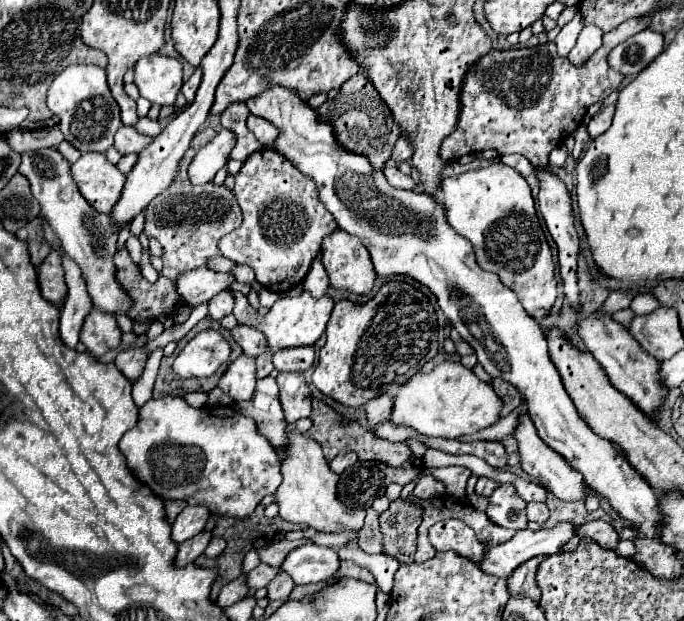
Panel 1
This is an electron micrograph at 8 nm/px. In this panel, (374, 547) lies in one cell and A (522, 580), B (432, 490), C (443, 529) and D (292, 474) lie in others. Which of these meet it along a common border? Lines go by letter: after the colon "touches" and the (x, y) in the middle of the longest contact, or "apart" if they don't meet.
A: apart
B: apart
C: apart
D: touches (364, 519)

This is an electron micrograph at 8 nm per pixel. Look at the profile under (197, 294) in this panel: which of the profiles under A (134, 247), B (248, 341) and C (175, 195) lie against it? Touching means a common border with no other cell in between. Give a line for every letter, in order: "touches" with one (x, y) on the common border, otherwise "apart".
A: apart
B: apart
C: touches (188, 271)

